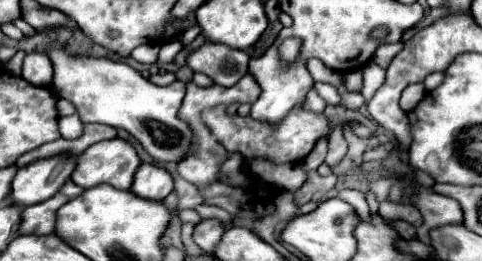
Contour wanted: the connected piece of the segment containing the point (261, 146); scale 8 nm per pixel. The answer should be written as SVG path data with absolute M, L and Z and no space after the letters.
M298 105L296 109L292 109L280 123L278 127L270 127L266 123L260 123L260 121L254 121L252 117L228 117L226 115L226 107L212 107L208 111L202 113L202 119L206 123L210 123L208 127L212 129L212 133L218 137L218 141L230 151L240 151L244 157L268 157L276 163L294 163L298 159L304 159L314 143L322 137L328 135L328 129L330 129L330 121L320 113L310 113L310 111L304 111L302 105Z

